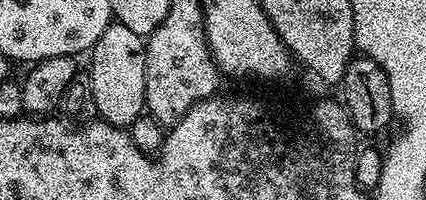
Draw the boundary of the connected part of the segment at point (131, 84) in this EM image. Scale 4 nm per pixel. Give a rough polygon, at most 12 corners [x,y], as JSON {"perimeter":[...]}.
{"perimeter":[[113,21],[90,52],[96,114],[145,114],[146,43]]}

